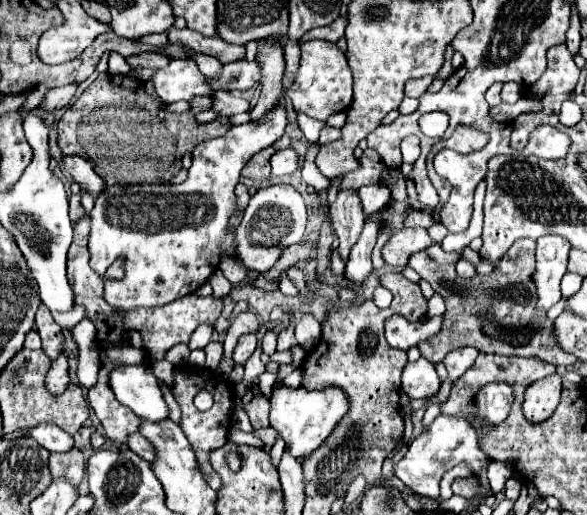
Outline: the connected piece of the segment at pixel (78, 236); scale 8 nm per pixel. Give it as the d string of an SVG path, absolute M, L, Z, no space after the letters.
M85 215L81 221L75 225L75 239L69 249L69 285L75 293L75 305L85 307L85 317L93 321L97 329L97 341L103 343L101 347L117 347L117 345L131 345L131 331L137 331L143 337L143 351L149 355L149 361L161 361L165 359L165 353L177 345L177 343L189 343L193 331L207 323L213 325L215 319L223 311L223 301L215 299L213 295L209 297L199 297L197 293L189 293L187 297L181 297L179 301L173 301L171 305L165 305L163 309L129 309L129 311L119 311L103 299L103 277L99 277L91 267L89 267L89 251L87 251L87 239L89 239L89 227L91 219Z

